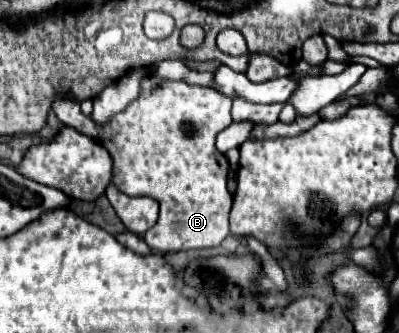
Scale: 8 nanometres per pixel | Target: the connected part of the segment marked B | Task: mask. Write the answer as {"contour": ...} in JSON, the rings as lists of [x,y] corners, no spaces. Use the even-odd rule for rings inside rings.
{"contour":[[[151,74],[145,76],[141,82],[141,96],[103,128],[95,126],[91,118],[83,116],[79,104],[71,98],[57,98],[53,110],[65,126],[71,126],[81,134],[97,138],[109,150],[113,158],[113,184],[121,192],[129,196],[153,196],[159,202],[158,220],[143,235],[144,241],[151,249],[159,252],[178,252],[191,248],[213,248],[219,246],[219,242],[227,236],[229,210],[233,202],[233,196],[227,188],[230,166],[225,154],[219,152],[215,146],[217,134],[233,122],[231,100],[227,96],[221,96],[213,88],[189,86],[185,82],[163,80]],[[183,126],[189,126],[191,132],[185,132]]]}

